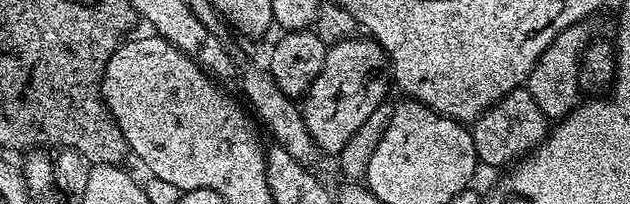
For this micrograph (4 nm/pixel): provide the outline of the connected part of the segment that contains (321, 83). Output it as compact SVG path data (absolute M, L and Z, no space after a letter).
M352 36L332 42L325 56L325 68L313 80L301 102L305 128L315 145L325 155L338 156L341 148L373 112L373 108L384 105L389 86L389 63L387 54L370 36Z

